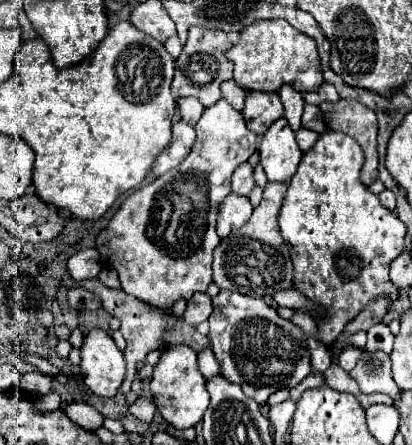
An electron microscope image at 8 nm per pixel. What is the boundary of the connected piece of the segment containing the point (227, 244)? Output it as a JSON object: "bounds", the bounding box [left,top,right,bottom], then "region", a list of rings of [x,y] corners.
{"bounds":[213,183,293,297],"region":[[[267,183],[263,189],[263,201],[259,207],[255,207],[249,223],[241,227],[241,231],[233,231],[229,239],[221,239],[215,259],[213,259],[213,281],[225,289],[225,291],[241,291],[243,295],[251,297],[265,297],[273,295],[277,291],[289,291],[293,289],[293,259],[291,251],[285,245],[277,215],[283,205],[283,197],[287,193],[285,183]]]}

